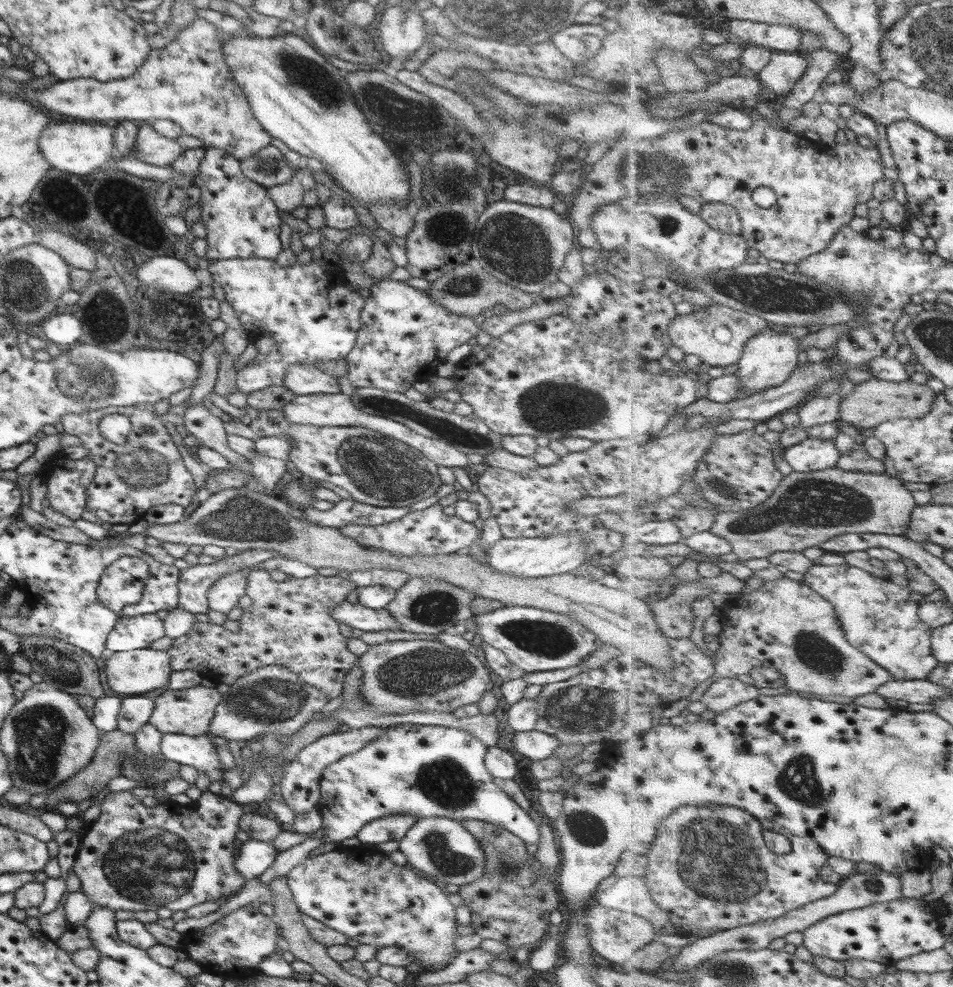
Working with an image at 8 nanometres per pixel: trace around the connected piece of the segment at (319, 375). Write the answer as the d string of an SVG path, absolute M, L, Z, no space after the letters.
M308 364L287 365L282 385L297 396L339 393L335 378L325 374L320 366Z

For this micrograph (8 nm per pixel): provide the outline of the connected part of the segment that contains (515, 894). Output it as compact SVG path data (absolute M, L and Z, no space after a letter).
M463 819L460 824L470 835L477 839L486 858L483 874L473 882L459 886L459 891L457 892L470 910L470 924L474 928L474 933L482 939L491 938L491 940L496 940L497 944L505 943L505 946L510 948L509 954L516 951L517 948L525 946L525 944L539 942L545 935L547 926L549 926L549 913L553 912L560 902L559 894L555 892L555 875L536 877L536 871L540 870L539 863L534 859L533 855L529 856L527 854L524 842L505 829L493 826L493 824L479 822L479 820Z

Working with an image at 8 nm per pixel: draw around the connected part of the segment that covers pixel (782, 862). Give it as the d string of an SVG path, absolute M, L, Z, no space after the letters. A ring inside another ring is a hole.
M711 804L711 806L685 806L679 808L677 814L669 816L669 820L665 820L663 824L658 826L658 835L656 840L652 843L652 847L646 854L649 861L648 871L644 876L647 881L647 886L651 891L651 896L658 902L658 905L669 915L669 918L676 924L682 934L694 934L694 930L729 930L732 928L742 927L766 921L769 919L776 919L780 916L787 915L788 912L804 907L809 902L815 902L829 896L836 894L839 887L838 884L830 883L822 878L820 875L821 869L828 863L830 856L825 852L825 849L813 837L800 837L793 834L790 830L779 830L792 842L792 849L789 854L775 854L767 844L765 844L765 836L763 836L763 826L761 822L751 816L749 812L741 812L741 808L731 808L731 806L719 806L719 804Z

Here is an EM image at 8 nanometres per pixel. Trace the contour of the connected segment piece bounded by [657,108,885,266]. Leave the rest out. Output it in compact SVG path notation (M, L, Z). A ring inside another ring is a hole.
M755 108L745 111L753 122L749 129L735 130L703 121L659 137L657 150L681 162L687 170L687 176L679 180L679 194L700 204L715 202L735 207L742 221L742 236L751 249L756 249L767 260L798 266L809 256L829 248L837 232L855 218L855 206L868 204L873 199L875 184L885 174L881 152L857 141L835 146L823 140L811 141L801 134L769 125ZM763 186L773 188L777 194L777 204L769 209L759 208L753 201L755 190Z

